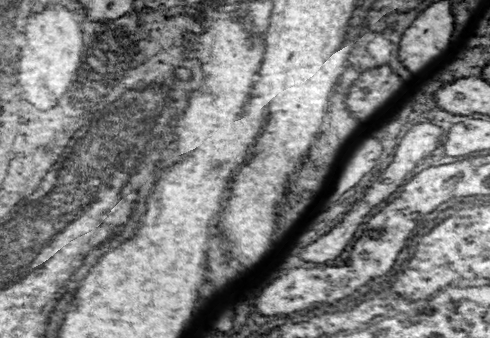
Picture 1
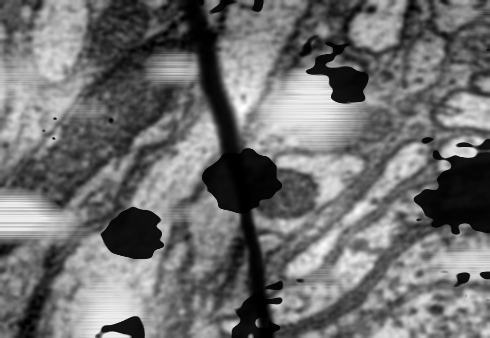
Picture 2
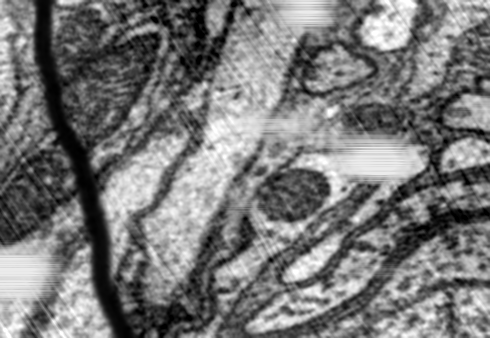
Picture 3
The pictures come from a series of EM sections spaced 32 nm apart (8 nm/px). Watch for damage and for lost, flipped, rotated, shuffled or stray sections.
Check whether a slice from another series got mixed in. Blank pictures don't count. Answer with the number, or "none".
none

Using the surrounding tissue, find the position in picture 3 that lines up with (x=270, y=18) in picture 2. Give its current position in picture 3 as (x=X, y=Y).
(x=276, y=20)

